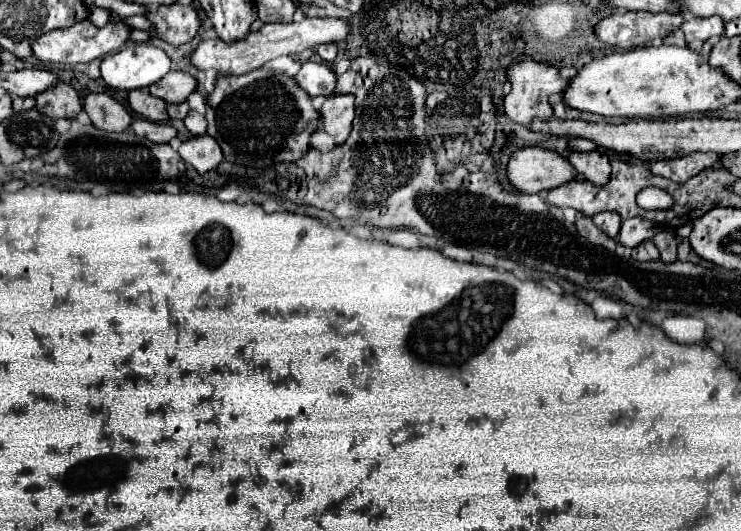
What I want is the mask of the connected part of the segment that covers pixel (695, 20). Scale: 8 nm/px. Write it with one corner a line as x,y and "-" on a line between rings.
717,15
709,17
709,19
701,19
701,17
689,17
683,25
681,25
687,43
691,41
707,41
711,37
721,37
725,31
725,23
723,19
719,19

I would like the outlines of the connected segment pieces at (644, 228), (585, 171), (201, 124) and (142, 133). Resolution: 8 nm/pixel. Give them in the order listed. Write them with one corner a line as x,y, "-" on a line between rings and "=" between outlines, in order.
631,217
627,221
623,221
621,231
619,231
619,243
625,247
637,247
643,241
653,239
653,235
657,233
657,225
653,221
647,221
643,217
=
595,149
591,153
579,153
573,151
569,155
569,163
577,169
577,173
593,183
595,187
605,187
605,183
609,183
609,175
611,175
611,161
607,157
605,151
=
189,111
189,115
185,117
185,127
193,133
193,135
205,135
207,129
207,121
203,115
199,115
197,111
=
137,119
131,123
131,131
139,137
147,137
153,143
167,143
177,135
177,131
167,123
153,123
145,119

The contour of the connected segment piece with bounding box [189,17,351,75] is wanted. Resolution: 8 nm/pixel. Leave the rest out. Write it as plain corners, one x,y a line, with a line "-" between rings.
305,17
299,23
295,23
295,21
291,21
291,23
265,23
259,31
249,33
247,39
237,41
237,43
225,43
217,37
209,39
209,41
201,41
189,53
189,61
199,71
215,69
221,75
243,75
243,73
249,73
249,71
263,67
267,61
271,61
275,57
297,55
297,53
303,53
307,49
315,49
321,43
345,41
349,33
351,33
351,23
347,17
327,17
327,19

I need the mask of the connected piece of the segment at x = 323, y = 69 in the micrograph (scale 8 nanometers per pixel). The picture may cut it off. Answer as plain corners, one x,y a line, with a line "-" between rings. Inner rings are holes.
305,61
299,73
295,75
295,81
311,97
317,97
317,95
329,97
335,91
335,73
331,71
329,65

